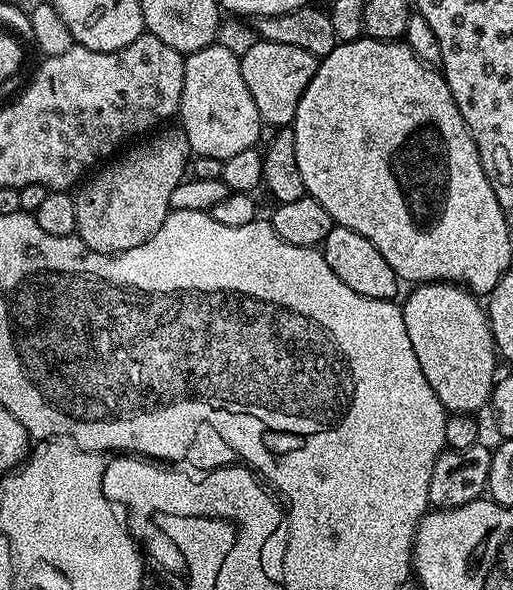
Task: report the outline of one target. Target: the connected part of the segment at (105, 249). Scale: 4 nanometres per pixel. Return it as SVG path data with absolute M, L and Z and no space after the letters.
M180 127L169 128L146 136L142 145L134 144L134 149L126 157L118 156L101 167L106 169L98 168L76 190L76 236L91 251L110 255L131 251L131 247L147 243L147 239L163 227L171 212L171 191L175 191L180 181L186 180L191 165L187 135Z

